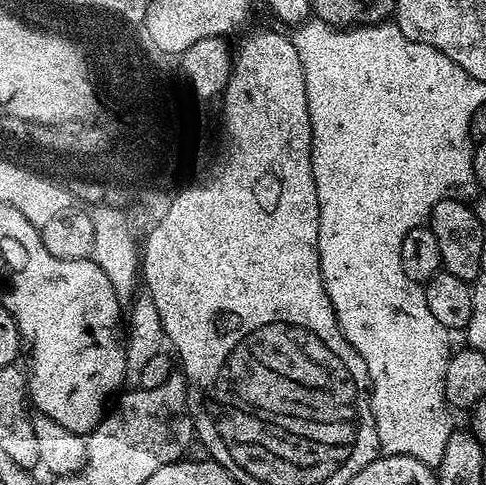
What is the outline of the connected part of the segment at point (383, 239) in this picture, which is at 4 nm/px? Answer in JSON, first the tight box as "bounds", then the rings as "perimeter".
{"bounds":[291,17,458,467],"perimeter":[[[314,17],[298,25],[291,32],[292,42],[298,57],[302,59],[303,75],[306,79],[307,109],[312,123],[312,174],[318,191],[320,226],[318,227],[318,255],[320,274],[330,303],[336,312],[338,327],[342,335],[364,357],[370,392],[372,395],[372,414],[378,431],[380,453],[384,455],[406,455],[413,457],[429,467],[439,467],[446,451],[446,439],[454,432],[453,414],[444,401],[444,381],[446,367],[452,354],[450,331],[443,327],[430,312],[426,304],[424,288],[419,282],[410,279],[402,268],[400,237],[400,177],[412,177],[412,159],[458,159],[458,135],[456,135],[456,63],[429,44],[418,43],[402,35],[395,22],[380,22],[376,25],[337,27],[326,24]]]}

